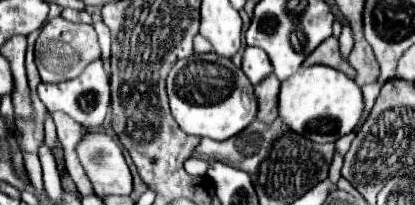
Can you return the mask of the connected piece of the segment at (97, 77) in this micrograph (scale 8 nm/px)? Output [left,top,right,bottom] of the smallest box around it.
[39,60,111,130]

